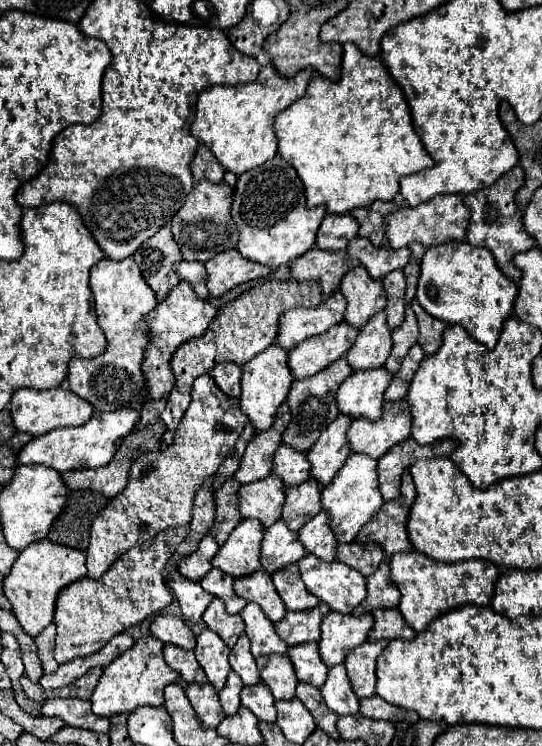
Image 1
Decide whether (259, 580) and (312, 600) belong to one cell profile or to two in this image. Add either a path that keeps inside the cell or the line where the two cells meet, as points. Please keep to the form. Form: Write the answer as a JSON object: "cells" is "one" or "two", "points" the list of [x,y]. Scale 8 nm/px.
{"cells":"two","points":[[272,574],[276,591],[282,598],[282,601],[284,601],[287,610]]}

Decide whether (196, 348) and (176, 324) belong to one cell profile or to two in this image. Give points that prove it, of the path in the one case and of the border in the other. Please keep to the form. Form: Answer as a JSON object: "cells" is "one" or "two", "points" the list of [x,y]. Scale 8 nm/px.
{"cells":"two","points":[[166,398],[176,382],[172,366],[170,365],[172,355],[186,341],[204,335],[210,323],[218,316],[219,308]]}

